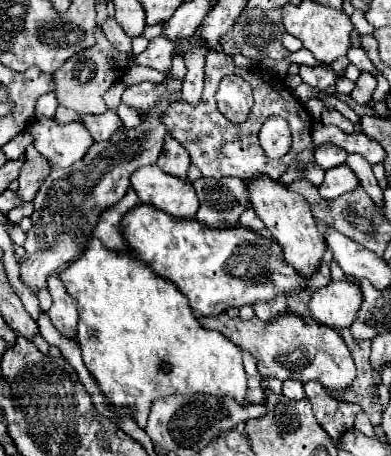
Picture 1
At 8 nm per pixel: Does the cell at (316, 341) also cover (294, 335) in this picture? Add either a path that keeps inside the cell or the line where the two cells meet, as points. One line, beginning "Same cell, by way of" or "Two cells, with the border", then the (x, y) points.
Same cell, by way of (304, 339)

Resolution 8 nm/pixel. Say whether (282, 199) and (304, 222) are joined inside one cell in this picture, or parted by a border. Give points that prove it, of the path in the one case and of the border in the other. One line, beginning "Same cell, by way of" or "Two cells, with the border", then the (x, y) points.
Same cell, by way of (290, 205)

